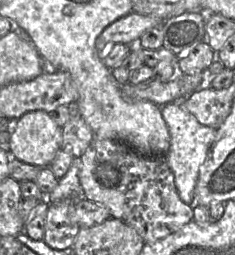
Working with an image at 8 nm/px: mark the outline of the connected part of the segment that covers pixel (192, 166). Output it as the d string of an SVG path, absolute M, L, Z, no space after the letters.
M182 102L167 103L160 107L170 134L170 148L165 156L166 161L173 172L180 199L185 204L193 206L200 169L208 157L217 129L200 124L195 116L183 107Z

